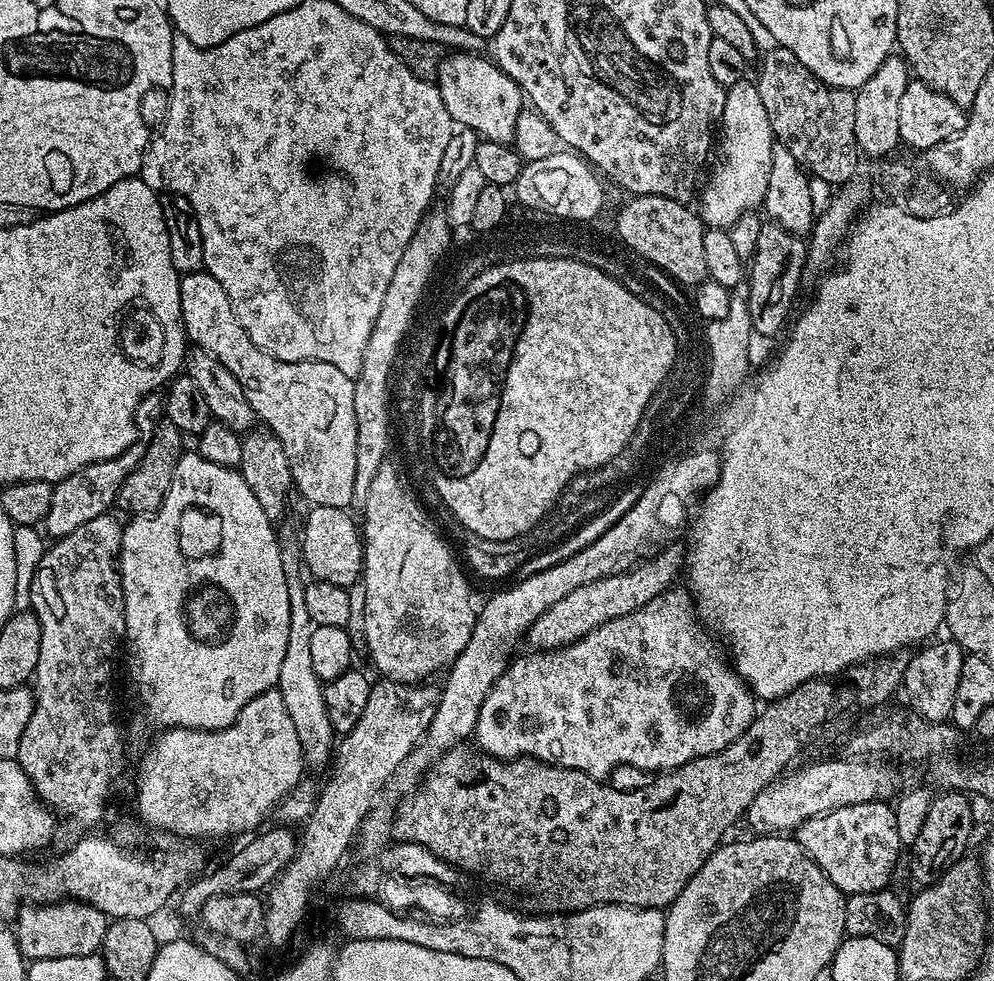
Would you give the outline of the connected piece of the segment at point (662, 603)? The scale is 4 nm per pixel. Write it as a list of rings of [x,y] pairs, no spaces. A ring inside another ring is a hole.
[[[669,590],[664,592],[658,598],[646,602],[646,606],[642,606],[622,618],[614,618],[610,622],[590,630],[590,634],[586,634],[581,640],[576,640],[564,648],[555,648],[553,652],[532,650],[529,651],[529,656],[520,656],[517,660],[515,657],[509,663],[508,669],[500,675],[498,682],[490,690],[490,694],[486,694],[486,702],[482,702],[482,710],[478,714],[478,722],[474,733],[475,747],[489,756],[501,758],[530,756],[545,762],[568,762],[571,761],[568,759],[573,756],[574,759],[580,760],[573,760],[575,761],[574,766],[579,772],[585,772],[597,778],[608,778],[615,764],[629,764],[632,768],[645,768],[646,771],[652,772],[651,774],[660,774],[665,770],[680,768],[694,758],[709,756],[715,752],[722,751],[726,746],[730,746],[730,742],[737,740],[748,729],[750,722],[756,719],[758,715],[758,707],[756,708],[756,704],[758,705],[757,697],[753,696],[752,689],[740,679],[735,667],[730,663],[725,649],[723,647],[720,649],[710,637],[703,636],[700,633],[701,625],[698,623],[698,616],[694,611],[694,601],[691,595],[687,591],[676,591]],[[540,720],[549,720],[550,723],[557,724],[560,729],[544,729],[540,725]],[[612,720],[616,720],[617,726],[620,727],[620,732],[616,728],[610,729],[608,740],[607,734],[600,731],[603,728],[610,727]],[[583,724],[588,729],[585,732],[575,732],[575,728],[580,728]]]

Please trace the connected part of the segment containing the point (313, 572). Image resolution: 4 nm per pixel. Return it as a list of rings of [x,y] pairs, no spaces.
[[[312,506],[307,510],[304,533],[298,541],[307,575],[313,580],[334,582],[334,586],[351,589],[352,583],[361,579],[364,570],[364,541],[357,521],[356,524],[352,521],[353,513],[334,506]]]

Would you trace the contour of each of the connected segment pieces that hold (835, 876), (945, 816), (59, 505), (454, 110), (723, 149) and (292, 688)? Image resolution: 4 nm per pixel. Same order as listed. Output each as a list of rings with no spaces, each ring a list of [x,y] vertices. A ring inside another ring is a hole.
[[[883,800],[842,806],[824,816],[815,816],[795,829],[802,850],[848,896],[883,892],[892,880],[902,845],[895,821],[896,809]]]
[[[944,790],[935,797],[926,820],[919,831],[917,841],[910,847],[912,853],[912,876],[917,885],[935,884],[936,879],[954,862],[965,859],[968,839],[972,836],[972,804],[965,793]]]
[[[159,391],[150,393],[142,402],[138,402],[136,411],[136,431],[139,442],[132,444],[126,450],[122,450],[120,456],[110,458],[106,462],[94,462],[90,466],[82,466],[70,478],[61,480],[52,489],[52,501],[50,502],[50,514],[46,514],[42,528],[49,537],[59,538],[70,534],[70,530],[78,530],[90,518],[98,518],[109,511],[111,504],[117,503],[122,482],[126,482],[128,475],[134,471],[144,457],[145,446],[152,441],[156,433],[156,425],[164,416],[164,397]]]
[[[453,51],[445,55],[434,83],[442,94],[442,102],[446,102],[446,110],[450,110],[450,118],[461,129],[474,131],[486,140],[512,144],[514,126],[518,126],[526,97],[487,55],[473,51]]]
[[[751,79],[729,85],[726,94],[716,140],[718,158],[713,161],[712,174],[701,189],[698,214],[707,227],[729,229],[742,213],[753,211],[763,203],[776,139],[762,98]]]
[[[306,582],[296,588],[296,592],[287,592],[290,599],[290,631],[287,638],[286,655],[282,658],[282,670],[278,670],[276,688],[282,694],[282,702],[286,702],[286,710],[298,734],[305,761],[309,764],[324,763],[330,750],[334,748],[334,733],[327,717],[323,681],[314,673],[311,657],[311,635],[314,634],[316,623],[307,613]]]

